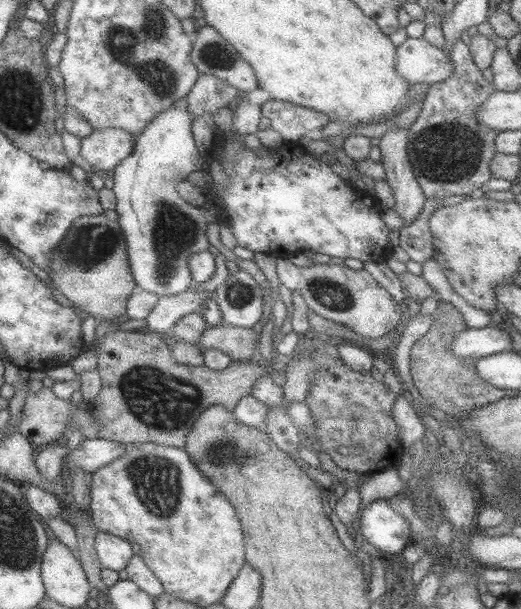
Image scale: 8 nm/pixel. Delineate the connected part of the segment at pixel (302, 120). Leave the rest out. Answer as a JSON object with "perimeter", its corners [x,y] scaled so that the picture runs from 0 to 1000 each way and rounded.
{"perimeter":[[[516,164],[507,172],[507,190],[520,197],[522,212],[541,220],[547,233],[572,232],[595,215],[622,210],[631,195],[622,186],[555,167]]]}

